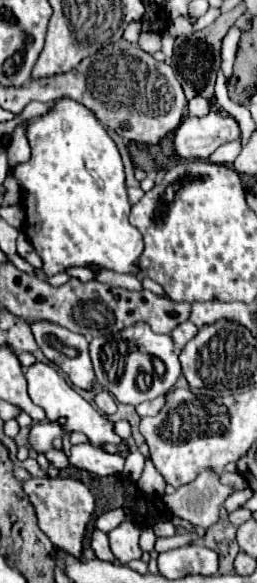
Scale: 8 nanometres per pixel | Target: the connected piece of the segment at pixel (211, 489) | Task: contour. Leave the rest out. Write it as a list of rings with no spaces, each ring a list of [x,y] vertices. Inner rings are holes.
[[[203,471],[195,481],[179,487],[173,495],[163,495],[163,501],[173,515],[207,529],[219,521],[219,507],[233,491],[233,487],[219,483],[215,471]]]

